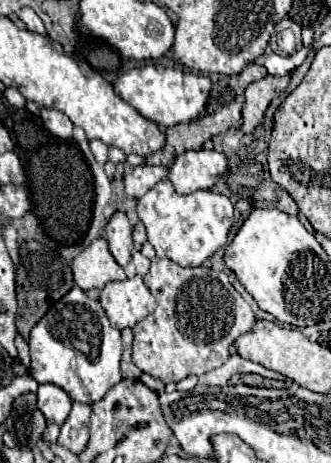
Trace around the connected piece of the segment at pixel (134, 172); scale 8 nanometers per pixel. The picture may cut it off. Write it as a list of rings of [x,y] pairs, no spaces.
[[[140,164],[136,168],[128,168],[128,172],[124,174],[126,194],[130,198],[140,198],[142,194],[146,194],[146,190],[150,186],[154,186],[160,180],[164,180],[166,176],[168,176],[168,166]]]

